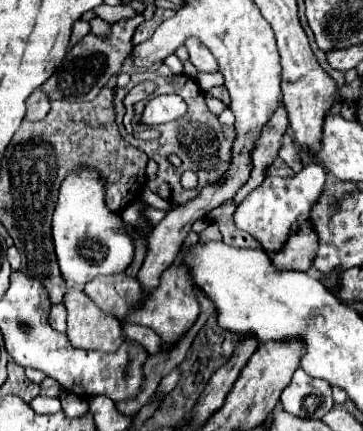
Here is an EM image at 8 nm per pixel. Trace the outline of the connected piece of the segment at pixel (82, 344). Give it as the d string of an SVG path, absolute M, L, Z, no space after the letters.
M68 289L64 307L68 311L68 339L76 349L118 351L124 343L118 317L104 313L82 289Z

